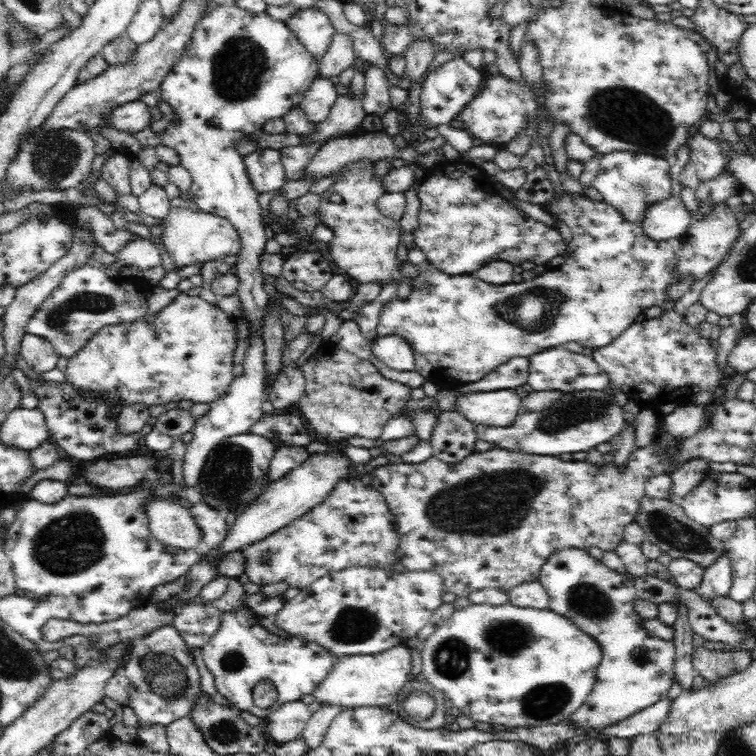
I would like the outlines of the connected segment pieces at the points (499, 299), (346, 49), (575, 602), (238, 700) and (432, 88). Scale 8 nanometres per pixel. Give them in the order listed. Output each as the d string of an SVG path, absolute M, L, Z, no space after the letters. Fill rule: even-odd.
M564 191L562 194L554 195L554 198L549 200L548 204L545 205L545 208L550 212L552 217L556 217L558 220L564 222L571 229L572 240L570 240L567 254L563 257L564 264L562 266L555 269L546 269L544 272L536 275L535 278L532 278L532 280L503 286L488 285L488 283L476 279L475 273L448 276L434 268L431 268L427 272L420 272L420 277L412 285L412 295L407 300L399 301L395 296L389 304L386 304L381 309L377 324L378 335L396 335L405 338L410 343L411 348L419 355L424 356L434 367L435 381L438 381L440 378L452 377L458 379L461 384L464 384L482 380L488 373L497 371L509 359L517 357L529 358L534 354L549 350L549 348L568 344L568 342L576 342L578 346L590 348L592 351L599 350L600 348L604 348L604 346L608 346L613 340L616 340L632 323L636 323L638 314L645 313L652 306L664 307L666 305L669 301L667 294L668 288L681 282L681 275L677 272L679 261L674 246L675 241L671 239L656 241L648 238L640 223L629 222L626 218L623 218L620 211L616 210L616 207L604 201L593 201L581 193Z
M334 29L330 46L320 60L318 76L326 77L339 75L346 68L352 68L356 60L354 43L346 33Z
M558 550L554 552L548 562L540 568L539 583L549 596L549 609L573 622L584 634L596 641L601 650L601 659L595 672L594 682L590 694L584 699L584 704L570 714L566 720L584 731L580 739L596 737L609 728L622 723L625 718L643 712L659 700L668 698L668 691L674 682L675 644L652 636L644 629L644 619L634 609L637 592L634 579L618 575L610 571L601 562L595 561L584 550Z
M243 602L242 607L241 613L222 613L222 626L210 642L202 646L201 652L208 672L213 676L216 692L228 702L230 708L238 712L248 711L264 720L278 707L312 694L314 687L330 670L334 657L314 642L272 631L264 625L264 620L253 616ZM266 680L274 685L277 698L271 707L259 709L252 690L258 682Z
M455 57L452 60L436 67L426 78L422 87L419 107L420 112L427 120L425 128L436 125L446 125L453 118L456 118L464 103L470 102L480 91L484 76L479 68L471 66L464 57Z

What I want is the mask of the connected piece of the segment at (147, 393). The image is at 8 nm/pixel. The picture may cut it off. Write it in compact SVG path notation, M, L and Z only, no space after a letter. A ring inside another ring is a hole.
M182 292L170 304L160 308L149 321L146 315L142 315L130 322L115 322L94 331L68 360L64 368L64 383L77 390L79 396L103 400L108 408L132 404L152 408L182 400L208 404L216 400L218 395L223 395L228 383L234 378L231 371L235 349L234 320L228 319L218 306L211 306L199 296L189 296Z

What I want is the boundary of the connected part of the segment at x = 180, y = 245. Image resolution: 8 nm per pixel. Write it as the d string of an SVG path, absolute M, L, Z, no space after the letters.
M172 207L161 228L159 247L166 264L178 269L208 261L224 260L228 255L238 256L241 250L240 237L229 220L202 211L198 213L185 207Z

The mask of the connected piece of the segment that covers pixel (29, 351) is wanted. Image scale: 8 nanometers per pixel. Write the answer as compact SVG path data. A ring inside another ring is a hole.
M24 333L20 341L20 354L36 373L56 368L58 354L45 338Z

